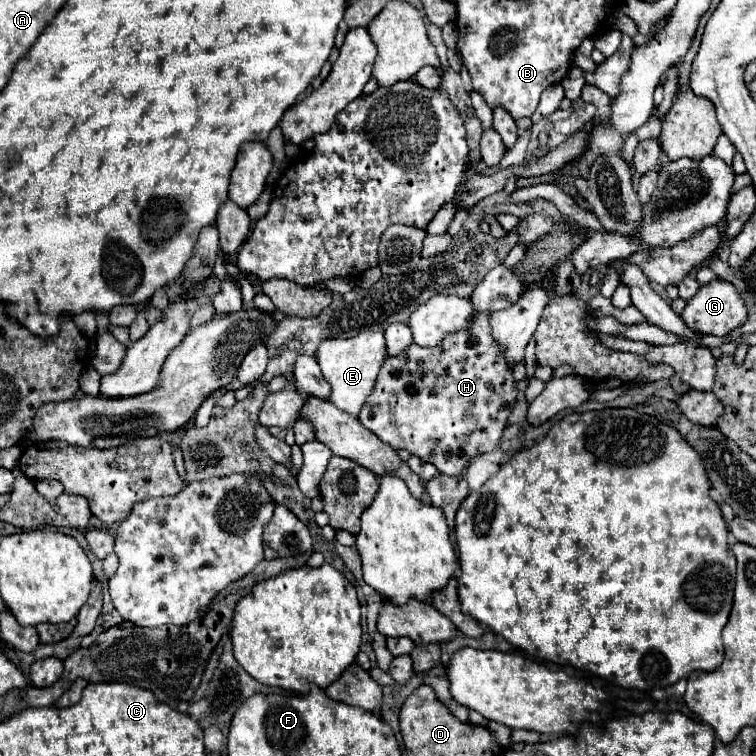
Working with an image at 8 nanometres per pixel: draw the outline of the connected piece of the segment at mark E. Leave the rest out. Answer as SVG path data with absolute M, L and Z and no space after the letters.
M368 331L368 333L358 333L352 339L324 339L318 345L318 351L314 357L322 369L324 379L332 387L328 401L334 403L340 411L356 417L358 411L362 409L362 403L366 401L366 397L374 387L374 379L378 375L382 359L386 357L384 335Z

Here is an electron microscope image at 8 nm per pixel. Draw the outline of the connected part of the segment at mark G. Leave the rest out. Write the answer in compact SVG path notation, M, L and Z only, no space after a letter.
M716 279L716 281L702 285L698 289L698 293L692 299L688 299L680 317L696 333L724 337L724 335L728 335L730 329L734 329L734 327L738 327L740 323L746 321L746 307L744 307L744 301L740 299L740 295L736 293L736 289L728 281Z

